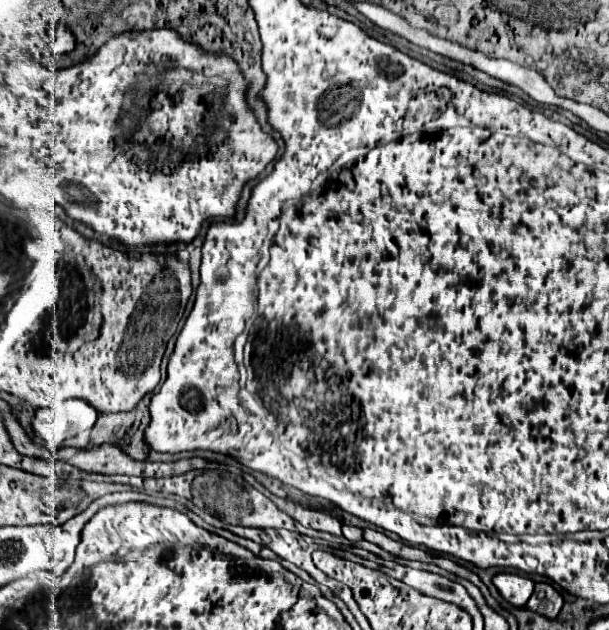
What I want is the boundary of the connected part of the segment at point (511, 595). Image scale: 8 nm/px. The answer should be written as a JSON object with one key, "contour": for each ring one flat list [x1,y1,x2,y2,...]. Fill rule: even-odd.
{"contour":[[498,573,492,583,500,591,500,595,514,607,524,607,534,591,534,583,528,577,520,577,514,573]]}

